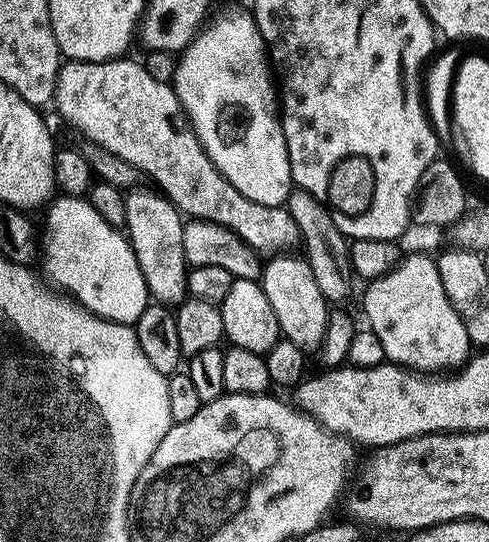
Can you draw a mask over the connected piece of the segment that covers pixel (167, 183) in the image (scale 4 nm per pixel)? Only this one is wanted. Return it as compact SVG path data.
M129 59L62 63L52 99L58 117L82 132L88 143L119 154L119 158L138 168L148 179L150 176L165 199L186 217L230 228L258 254L285 254L296 244L298 247L301 232L289 211L284 206L253 202L225 180L184 121L172 87L155 82L144 63L136 64Z

